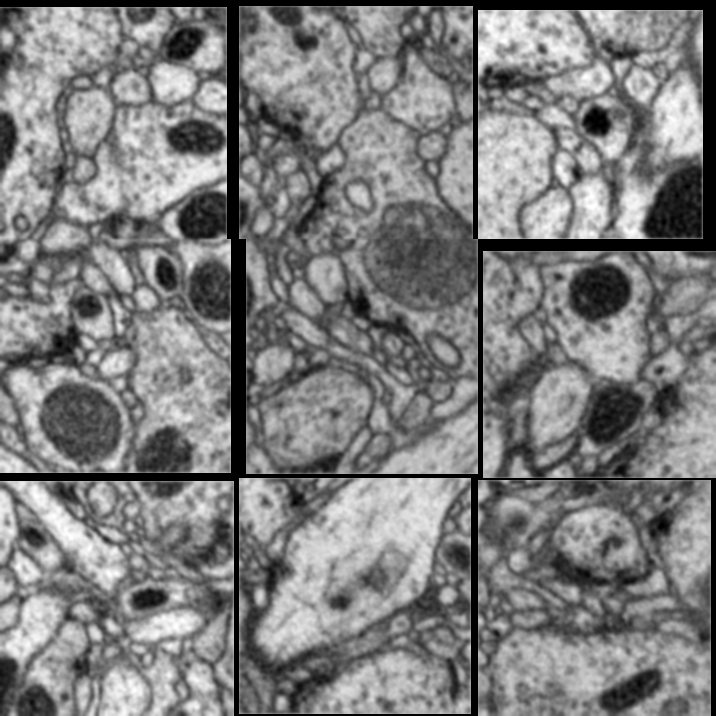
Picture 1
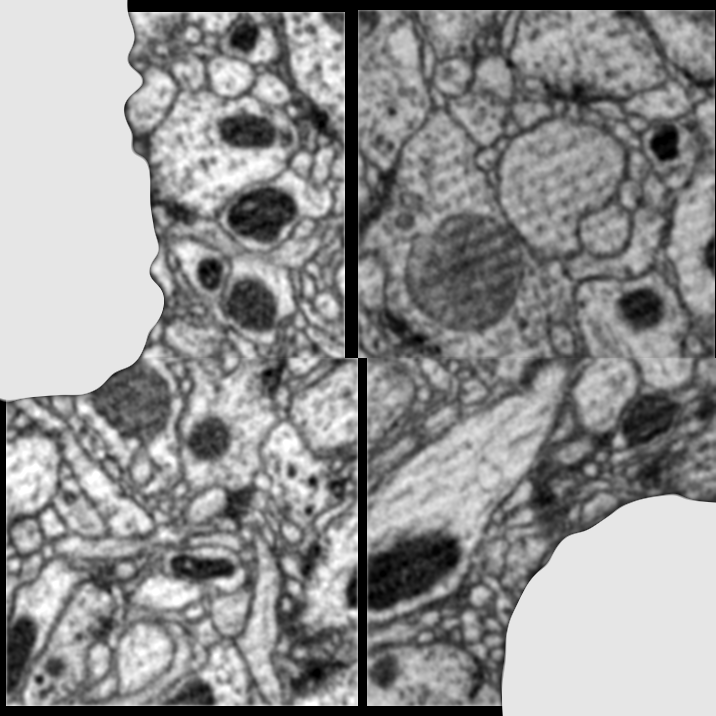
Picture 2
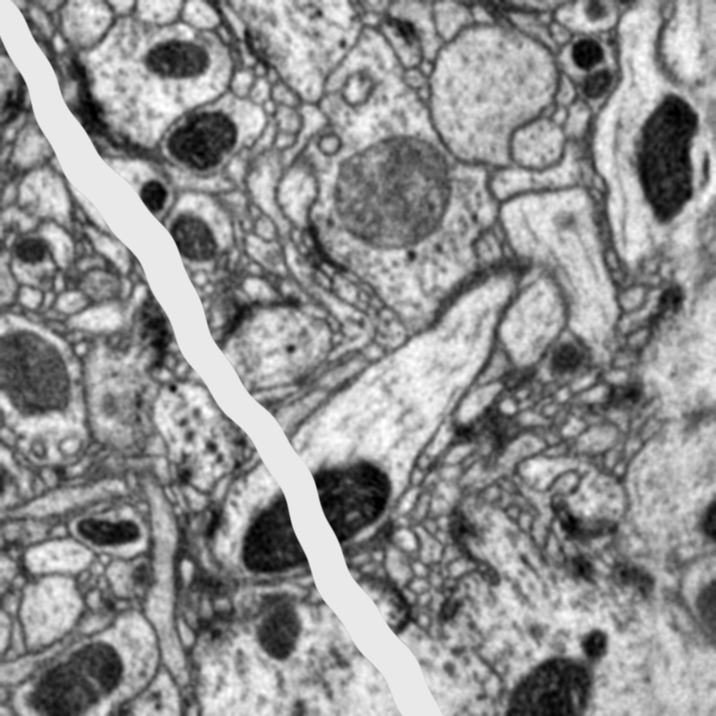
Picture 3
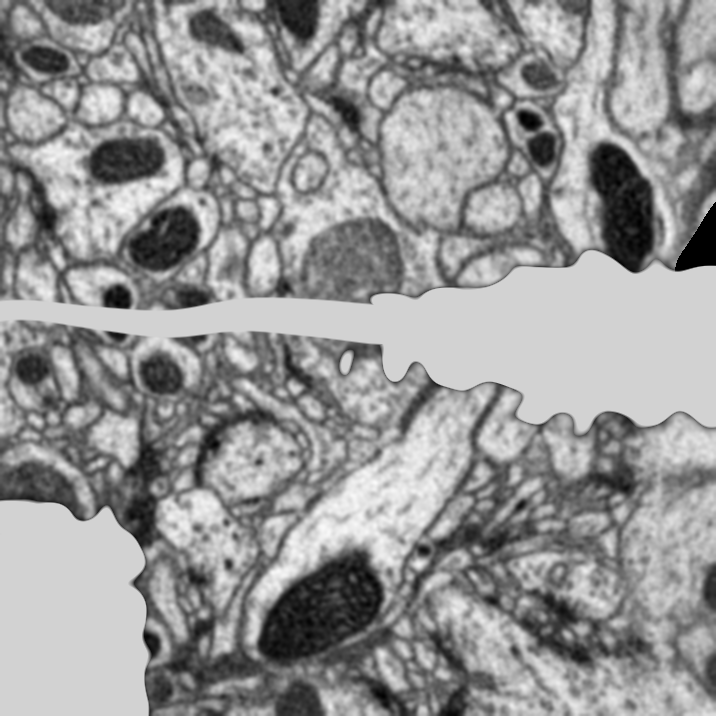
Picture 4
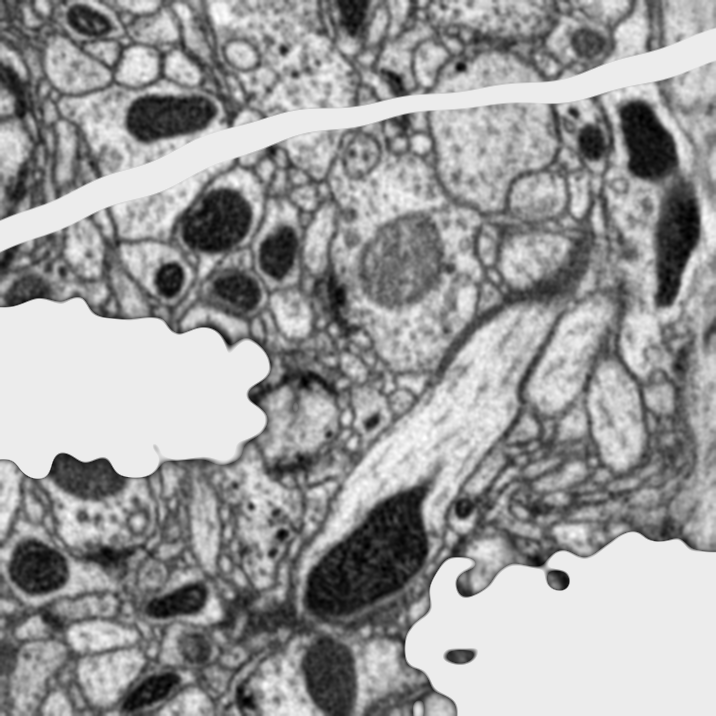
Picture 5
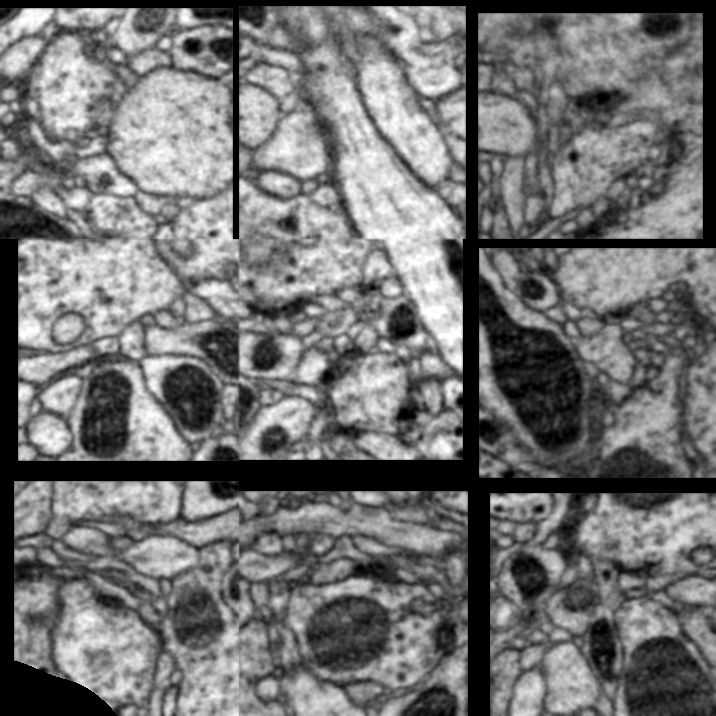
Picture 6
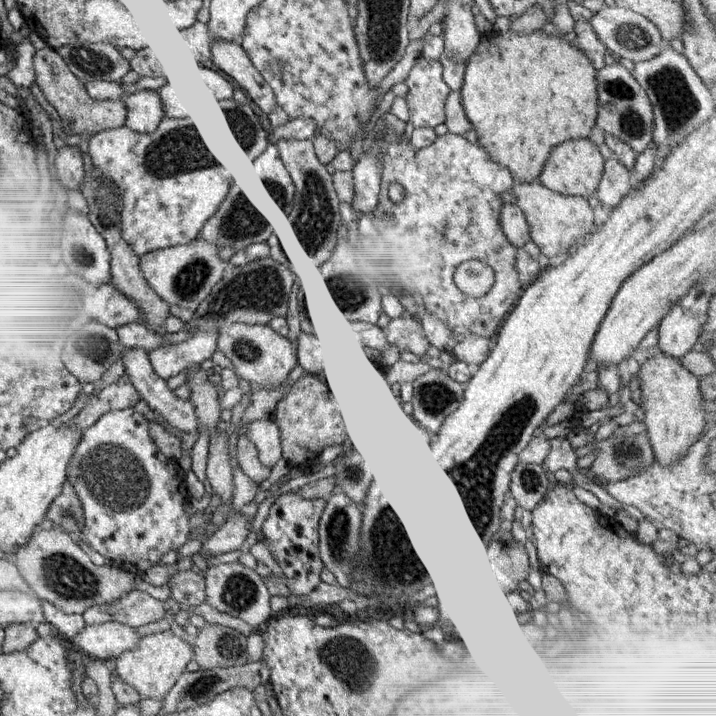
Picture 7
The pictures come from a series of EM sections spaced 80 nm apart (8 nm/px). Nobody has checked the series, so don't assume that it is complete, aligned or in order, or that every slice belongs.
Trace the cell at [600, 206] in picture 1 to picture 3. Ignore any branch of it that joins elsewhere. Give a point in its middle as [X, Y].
[506, 182]

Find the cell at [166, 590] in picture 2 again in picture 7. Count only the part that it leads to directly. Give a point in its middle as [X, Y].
[105, 641]

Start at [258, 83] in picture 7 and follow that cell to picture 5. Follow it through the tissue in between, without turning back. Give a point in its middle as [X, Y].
[194, 40]

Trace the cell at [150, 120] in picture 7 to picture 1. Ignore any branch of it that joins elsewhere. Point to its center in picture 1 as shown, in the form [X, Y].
[170, 83]

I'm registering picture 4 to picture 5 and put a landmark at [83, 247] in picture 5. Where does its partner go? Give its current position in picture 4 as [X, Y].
[36, 273]

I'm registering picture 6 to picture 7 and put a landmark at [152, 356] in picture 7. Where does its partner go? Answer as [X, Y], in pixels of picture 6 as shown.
[255, 548]

